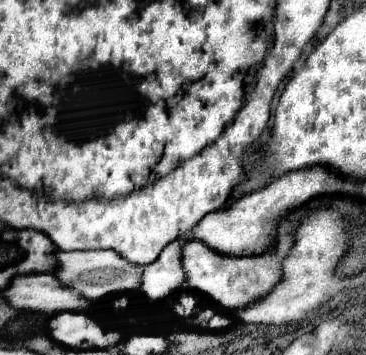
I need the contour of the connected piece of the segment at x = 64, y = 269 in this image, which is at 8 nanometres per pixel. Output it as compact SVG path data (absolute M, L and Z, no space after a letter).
M79 250L79 252L59 252L57 254L59 266L55 270L55 276L67 284L69 288L81 292L85 298L99 300L103 296L115 294L115 292L127 292L137 290L141 286L141 272L143 266L129 264L125 258L117 256L113 250Z

